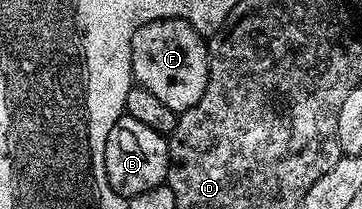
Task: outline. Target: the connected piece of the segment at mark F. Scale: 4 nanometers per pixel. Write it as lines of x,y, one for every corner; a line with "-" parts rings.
158,19
133,37
131,74
140,87
149,89
165,106
182,113
197,105
207,88
208,40
185,19

